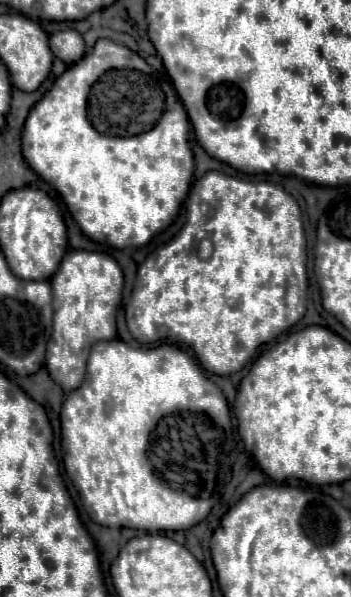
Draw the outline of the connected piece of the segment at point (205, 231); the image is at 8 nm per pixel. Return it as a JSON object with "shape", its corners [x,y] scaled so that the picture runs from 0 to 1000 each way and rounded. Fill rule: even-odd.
{"shape":[[[595,286],[538,323],[533,370],[516,387],[396,444],[373,504],[356,514],[362,548],[407,578],[442,575],[447,568],[487,568],[538,578],[578,618],[618,628],[658,628],[721,598],[738,578],[783,568],[869,528],[869,437],[875,424],[858,353],[840,333],[801,310],[766,303],[715,307]],[[584,400],[607,410],[595,430],[567,427],[567,414]]]}

